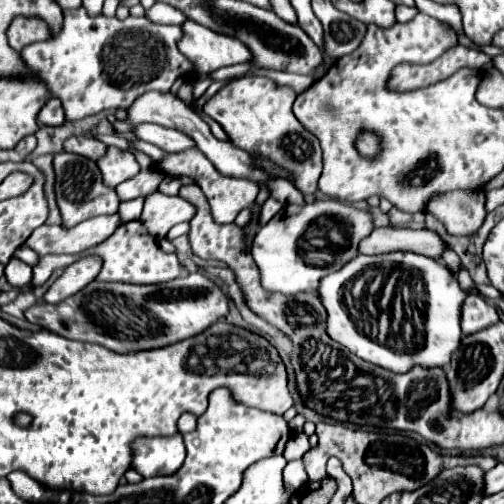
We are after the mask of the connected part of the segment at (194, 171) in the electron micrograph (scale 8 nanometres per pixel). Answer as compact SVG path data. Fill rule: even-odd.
M130 141L130 143L132 143L132 147L136 151L146 153L152 159L154 169L162 171L164 175L168 175L168 177L180 177L180 175L184 175L184 177L190 177L196 183L200 183L200 187L202 187L202 191L204 191L210 207L212 207L214 221L218 221L218 223L232 223L236 219L236 215L240 213L240 209L250 207L256 201L258 185L254 185L254 181L222 175L218 169L214 169L214 165L206 159L206 155L202 151L198 151L196 147L190 147L190 149L182 151L182 153L166 153L166 151L158 149L156 145L148 145L144 141Z

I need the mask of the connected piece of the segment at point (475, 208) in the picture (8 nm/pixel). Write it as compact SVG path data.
M450 191L430 197L426 211L436 215L452 235L474 233L486 217L484 191Z

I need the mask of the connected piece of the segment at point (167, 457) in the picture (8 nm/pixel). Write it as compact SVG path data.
M182 435L172 437L138 437L132 445L132 467L142 477L170 475L184 463L186 449Z

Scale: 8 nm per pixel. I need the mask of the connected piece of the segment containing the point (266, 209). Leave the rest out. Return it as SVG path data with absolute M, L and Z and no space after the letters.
M270 197L264 205L262 205L262 215L260 215L260 225L264 223L264 221L270 221L270 217L274 215L274 213L278 213L278 209L282 207L282 203L278 203L274 197Z

